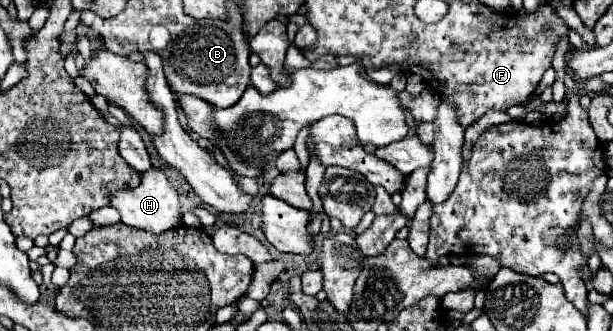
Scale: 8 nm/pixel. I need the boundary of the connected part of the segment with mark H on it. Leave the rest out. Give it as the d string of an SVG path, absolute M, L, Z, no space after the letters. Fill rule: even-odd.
M150 169L142 175L142 183L134 189L122 189L122 191L114 191L110 195L110 205L114 209L118 209L120 213L120 221L128 227L136 227L136 229L144 229L144 231L152 231L152 233L164 233L168 229L174 229L182 223L182 215L180 215L180 197L178 191L174 189L174 185L166 179L164 171L160 169Z

